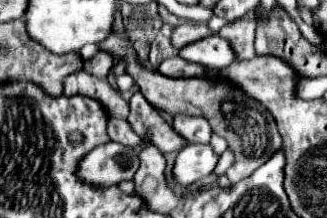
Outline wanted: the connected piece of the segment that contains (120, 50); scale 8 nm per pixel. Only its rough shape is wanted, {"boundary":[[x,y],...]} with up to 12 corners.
{"boundary":[[111,32],[99,50],[157,110],[207,118],[235,156],[231,184],[281,146],[275,118],[227,82],[177,80]]}

